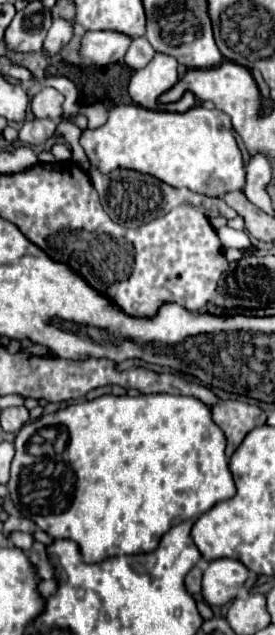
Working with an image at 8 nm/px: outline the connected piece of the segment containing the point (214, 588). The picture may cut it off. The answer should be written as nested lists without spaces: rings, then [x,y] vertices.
[[[235,559],[211,561],[203,573],[203,597],[209,605],[225,605],[245,585],[249,569]]]

